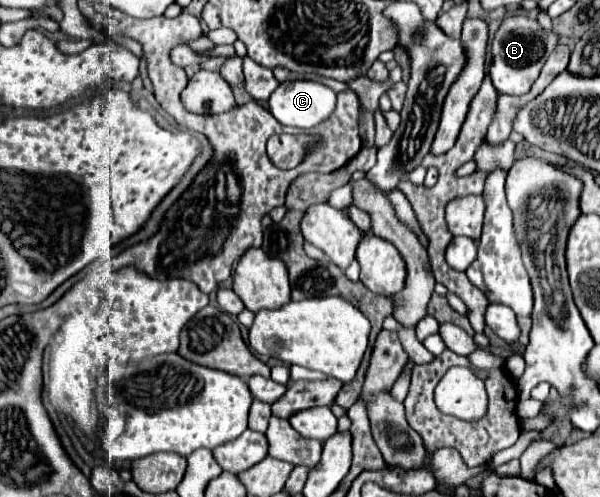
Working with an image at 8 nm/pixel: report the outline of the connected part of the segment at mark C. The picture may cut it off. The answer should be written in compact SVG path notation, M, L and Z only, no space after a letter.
M285 81L269 97L273 117L289 127L311 129L335 109L337 93L315 81Z

